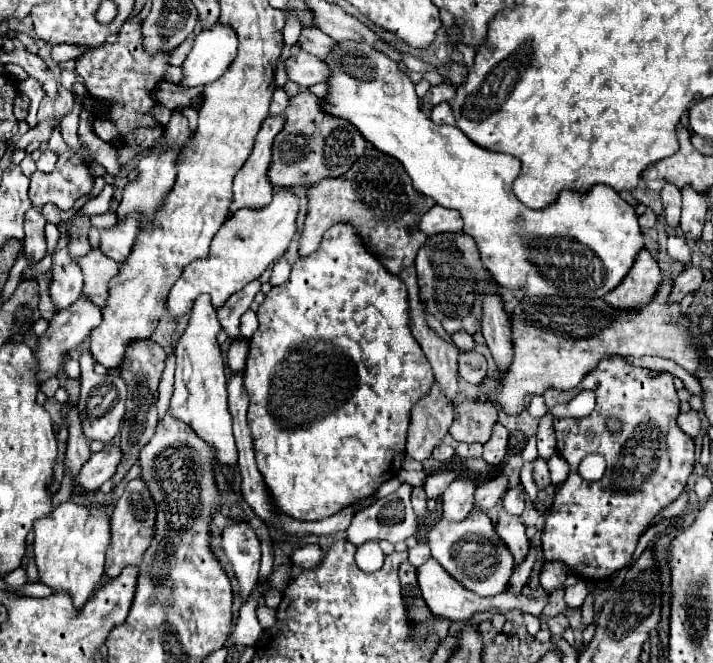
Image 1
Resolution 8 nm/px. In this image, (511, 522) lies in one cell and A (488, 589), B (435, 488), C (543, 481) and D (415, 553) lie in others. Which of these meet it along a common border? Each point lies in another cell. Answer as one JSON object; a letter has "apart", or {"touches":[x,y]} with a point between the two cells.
{"A":{"touches":[505,546]},"B":"apart","C":"apart","D":"apart"}

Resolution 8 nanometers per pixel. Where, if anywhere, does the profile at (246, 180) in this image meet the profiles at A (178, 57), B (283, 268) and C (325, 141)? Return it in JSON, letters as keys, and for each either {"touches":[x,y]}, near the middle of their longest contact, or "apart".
{"A":"apart","B":"apart","C":{"touches":[271,152]}}

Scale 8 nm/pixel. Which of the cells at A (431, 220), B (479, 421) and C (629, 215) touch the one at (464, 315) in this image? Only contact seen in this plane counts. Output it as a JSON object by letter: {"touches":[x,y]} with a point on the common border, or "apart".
{"A":{"touches":[446,232]},"B":"apart","C":{"touches":[479,253]}}

